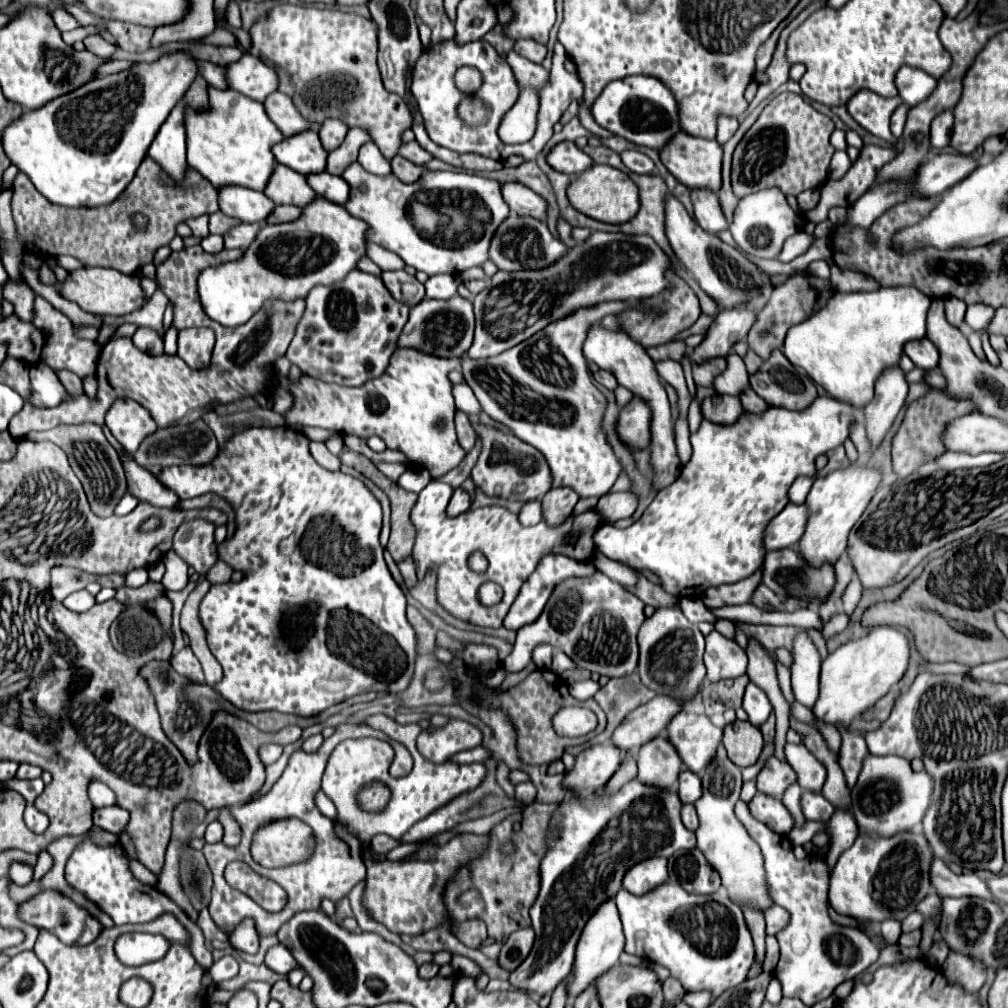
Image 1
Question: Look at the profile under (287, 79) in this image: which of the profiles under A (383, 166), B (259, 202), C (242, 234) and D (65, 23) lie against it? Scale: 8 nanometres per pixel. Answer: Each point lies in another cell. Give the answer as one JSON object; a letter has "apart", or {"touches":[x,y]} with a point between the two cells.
{"A":{"touches":[379,150]},"B":"apart","C":"apart","D":"apart"}

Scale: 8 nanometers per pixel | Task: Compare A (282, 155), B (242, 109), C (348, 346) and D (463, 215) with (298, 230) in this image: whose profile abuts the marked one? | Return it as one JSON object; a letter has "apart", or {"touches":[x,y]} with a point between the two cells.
{"A":"apart","B":"apart","C":{"touches":[331,284]},"D":{"touches":[359,219]}}

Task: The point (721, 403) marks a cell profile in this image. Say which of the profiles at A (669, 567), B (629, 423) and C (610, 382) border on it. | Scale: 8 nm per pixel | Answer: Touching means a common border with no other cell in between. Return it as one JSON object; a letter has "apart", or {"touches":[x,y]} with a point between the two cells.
{"A":{"touches":[725,424]},"B":"apart","C":"apart"}

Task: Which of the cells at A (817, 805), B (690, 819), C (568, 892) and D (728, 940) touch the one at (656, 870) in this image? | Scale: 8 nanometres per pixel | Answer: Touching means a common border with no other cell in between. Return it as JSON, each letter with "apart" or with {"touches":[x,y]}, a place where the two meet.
{"A":"apart","B":"apart","C":{"touches":[638,864]},"D":{"touches":[646,893]}}

